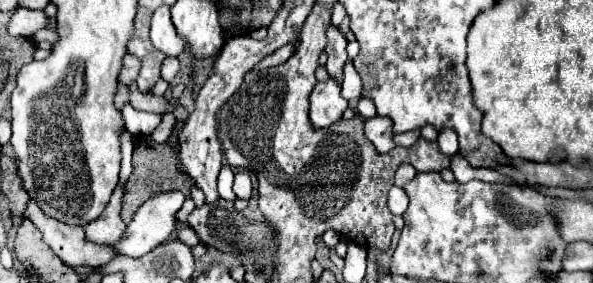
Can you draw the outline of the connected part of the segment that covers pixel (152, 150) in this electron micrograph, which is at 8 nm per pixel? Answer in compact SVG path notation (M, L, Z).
M140 136L138 144L134 146L134 172L130 174L126 188L124 188L124 202L122 202L122 220L124 224L130 224L134 212L156 192L160 190L180 190L188 198L192 194L192 188L196 188L196 182L182 174L178 168L178 152L158 152L158 144L154 146L150 136Z

